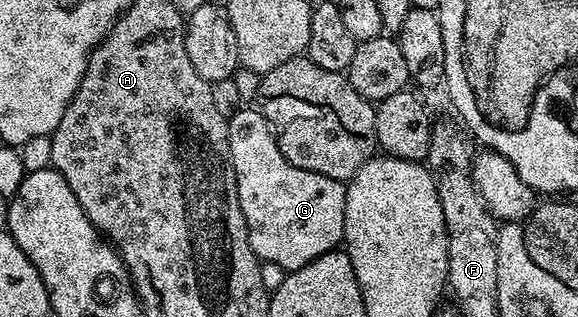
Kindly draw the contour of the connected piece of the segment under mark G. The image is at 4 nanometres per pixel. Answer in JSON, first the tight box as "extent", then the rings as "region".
{"extent":[228,109,348,273],"region":[[[258,109],[233,113],[228,119],[228,140],[238,205],[248,226],[248,240],[261,263],[282,265],[285,273],[297,271],[341,246],[348,192],[341,180],[290,165],[278,145],[272,124]]]}

